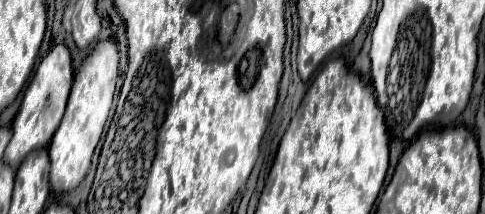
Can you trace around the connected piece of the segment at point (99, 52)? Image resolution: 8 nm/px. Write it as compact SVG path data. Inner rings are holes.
M112 39L100 41L96 49L84 59L84 63L80 65L74 77L74 85L72 85L72 93L68 99L64 119L48 147L50 163L52 163L50 187L54 191L74 191L86 177L90 163L92 163L94 149L100 141L104 123L112 107L116 79L118 79L118 45Z

